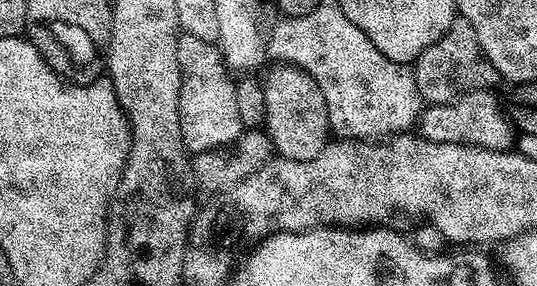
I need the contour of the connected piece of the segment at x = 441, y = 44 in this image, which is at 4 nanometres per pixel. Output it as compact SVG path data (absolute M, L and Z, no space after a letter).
M463 18L453 20L446 34L442 34L434 46L426 46L426 50L422 50L414 62L414 71L420 96L429 105L447 104L449 100L466 92L495 89L495 84L502 80L500 73L480 49L474 26L470 26L470 22Z

